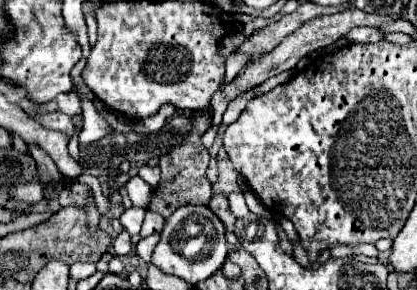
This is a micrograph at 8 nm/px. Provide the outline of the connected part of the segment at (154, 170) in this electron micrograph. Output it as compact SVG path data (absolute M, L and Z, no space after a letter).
M143 165L141 169L139 169L139 177L145 181L145 183L149 183L149 185L157 185L159 183L159 177L161 177L161 171L159 171L159 167L149 167L149 165Z

